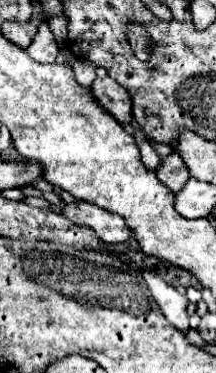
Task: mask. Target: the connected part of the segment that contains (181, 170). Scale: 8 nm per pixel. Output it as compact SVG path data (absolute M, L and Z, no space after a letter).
M176 152L162 160L162 164L160 164L156 176L158 176L160 182L166 184L174 194L176 194L178 190L182 190L182 186L186 186L188 178L190 178L186 164L182 162L182 158L180 158Z

